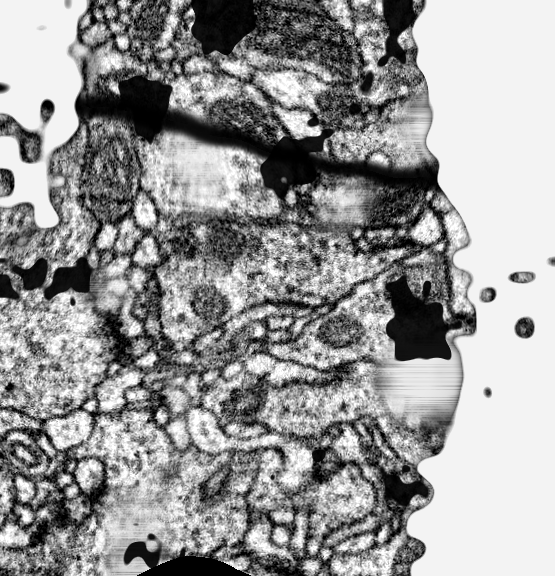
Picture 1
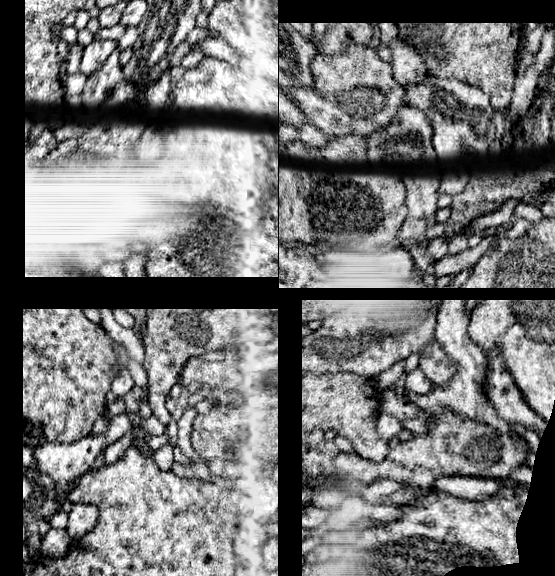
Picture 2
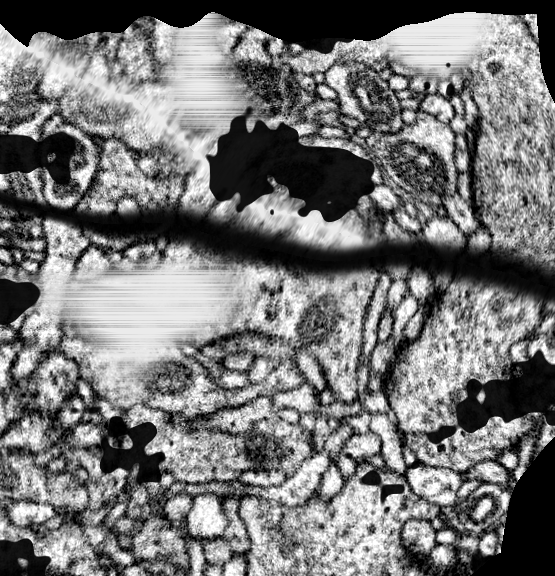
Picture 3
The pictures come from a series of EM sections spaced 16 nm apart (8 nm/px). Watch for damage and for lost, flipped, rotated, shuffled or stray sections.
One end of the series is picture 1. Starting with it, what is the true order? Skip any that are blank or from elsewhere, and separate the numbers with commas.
1, 3, 2

